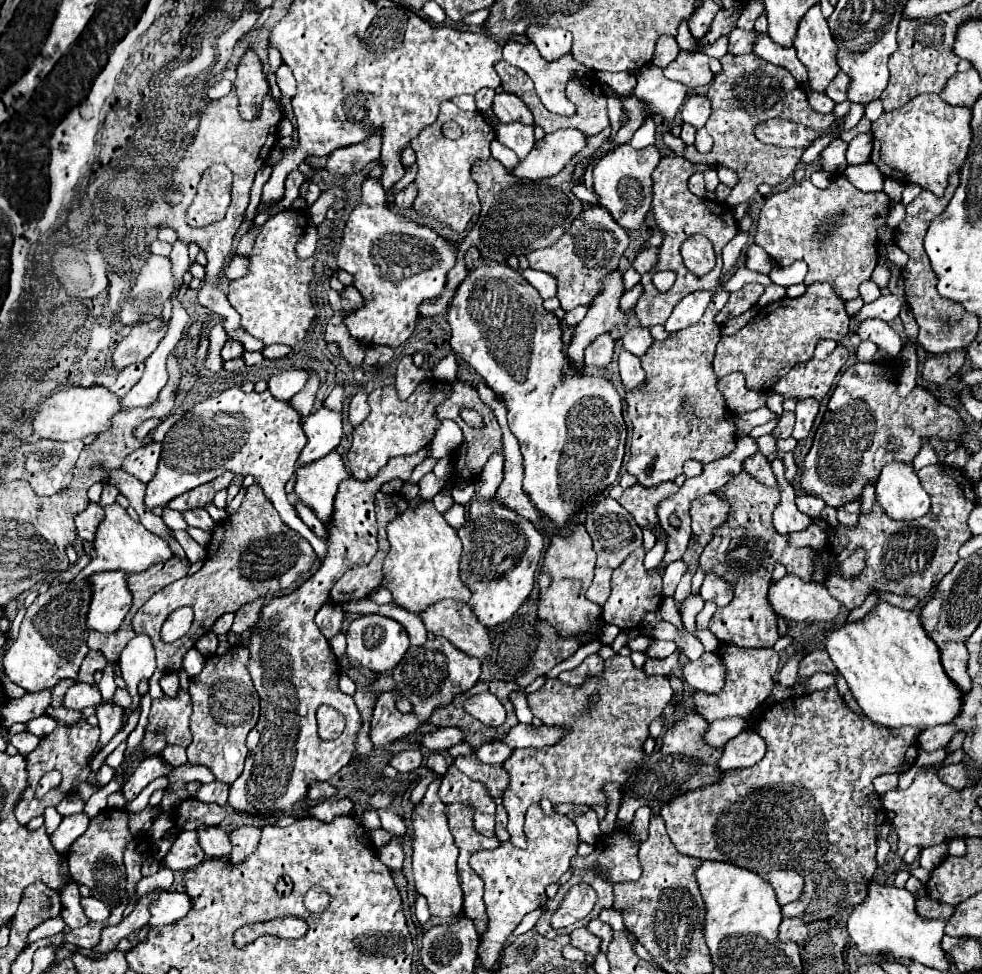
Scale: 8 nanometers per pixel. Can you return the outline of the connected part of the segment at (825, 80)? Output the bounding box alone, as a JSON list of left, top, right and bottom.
[793,5,839,93]

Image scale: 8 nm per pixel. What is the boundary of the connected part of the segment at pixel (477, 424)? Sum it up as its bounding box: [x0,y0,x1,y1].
[460,409,483,429]

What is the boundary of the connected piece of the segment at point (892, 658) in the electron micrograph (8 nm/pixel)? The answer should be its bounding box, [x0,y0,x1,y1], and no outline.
[825,601,963,729]

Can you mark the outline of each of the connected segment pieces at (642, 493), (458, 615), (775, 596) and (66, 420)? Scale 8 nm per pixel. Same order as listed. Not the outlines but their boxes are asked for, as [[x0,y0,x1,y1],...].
[[619,481,677,531],[421,599,491,661],[767,573,841,623],[33,387,121,441]]

